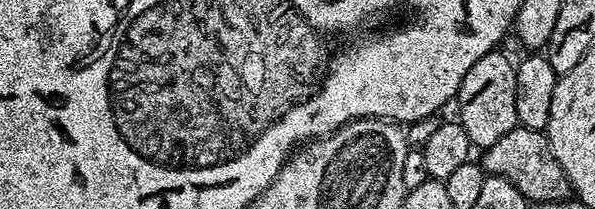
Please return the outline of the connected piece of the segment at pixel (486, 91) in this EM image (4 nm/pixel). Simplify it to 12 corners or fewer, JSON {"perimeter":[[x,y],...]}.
{"perimeter":[[481,55],[457,94],[476,150],[519,125],[516,62]]}

